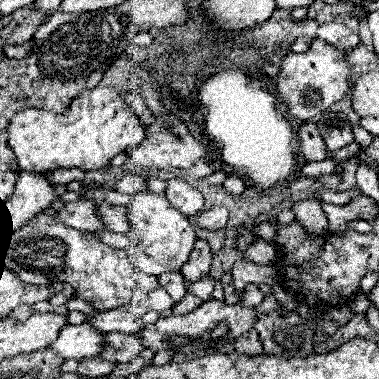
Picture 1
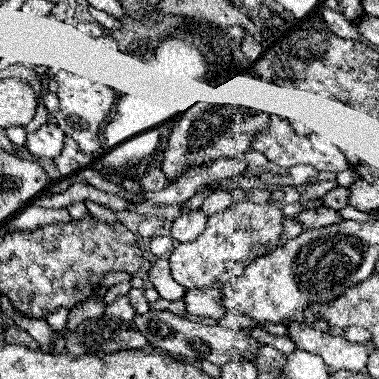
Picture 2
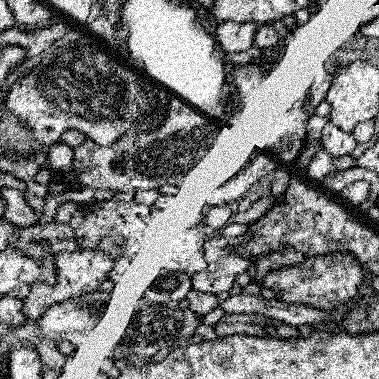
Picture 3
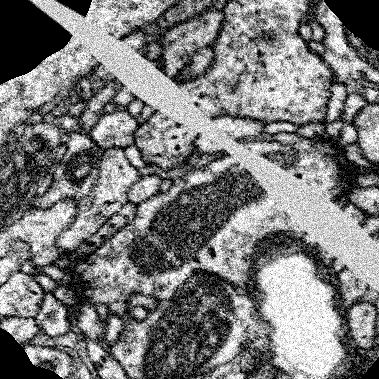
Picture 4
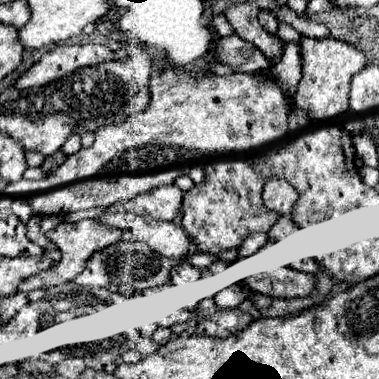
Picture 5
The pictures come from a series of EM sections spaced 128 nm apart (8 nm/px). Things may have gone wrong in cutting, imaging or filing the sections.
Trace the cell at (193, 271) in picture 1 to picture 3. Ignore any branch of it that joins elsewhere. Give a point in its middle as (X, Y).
(222, 266)

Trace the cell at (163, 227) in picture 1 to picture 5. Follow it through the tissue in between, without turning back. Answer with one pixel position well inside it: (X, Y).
(168, 240)

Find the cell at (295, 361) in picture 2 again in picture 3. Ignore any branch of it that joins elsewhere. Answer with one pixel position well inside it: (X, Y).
(25, 369)

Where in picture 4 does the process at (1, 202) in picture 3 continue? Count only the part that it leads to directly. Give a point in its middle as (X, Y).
(17, 331)

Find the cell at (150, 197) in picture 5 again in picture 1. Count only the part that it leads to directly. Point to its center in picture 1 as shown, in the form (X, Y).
(188, 201)

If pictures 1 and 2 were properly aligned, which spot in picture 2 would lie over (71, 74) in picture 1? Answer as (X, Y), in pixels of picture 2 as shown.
(303, 54)

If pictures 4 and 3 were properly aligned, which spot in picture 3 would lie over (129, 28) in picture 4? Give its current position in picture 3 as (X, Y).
(272, 337)

